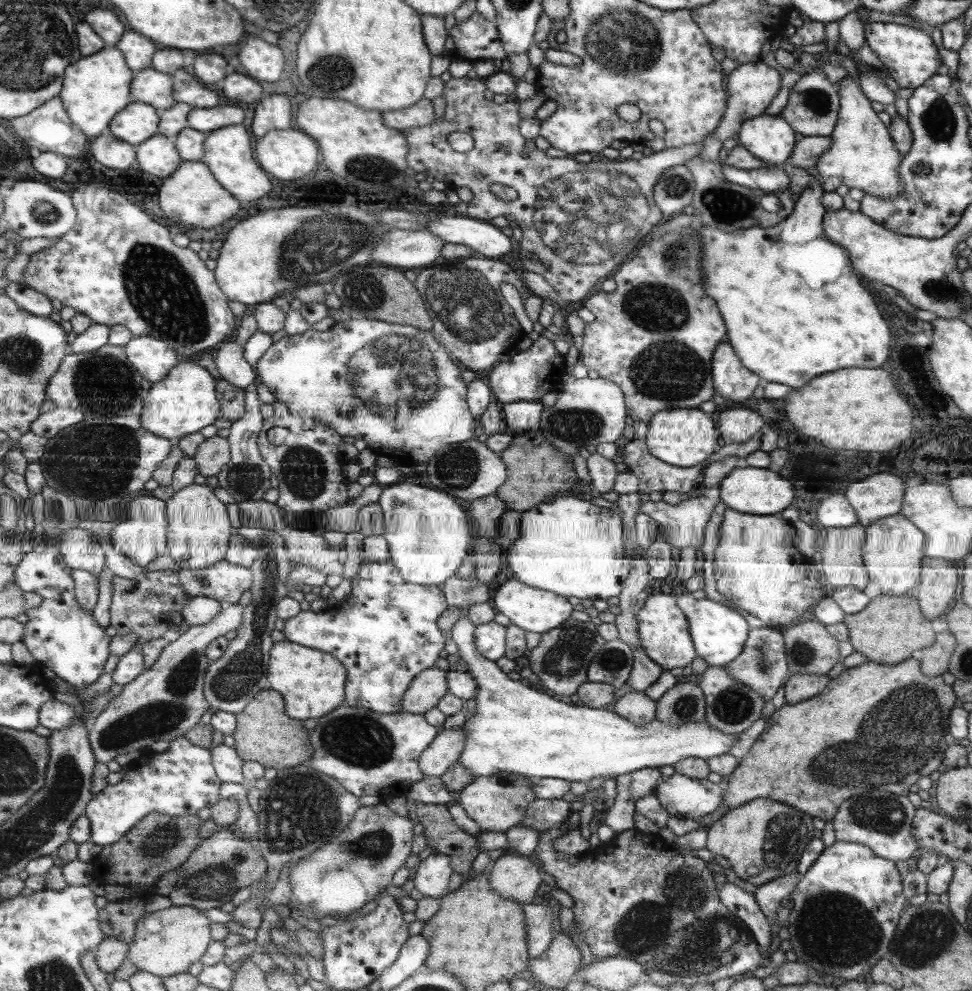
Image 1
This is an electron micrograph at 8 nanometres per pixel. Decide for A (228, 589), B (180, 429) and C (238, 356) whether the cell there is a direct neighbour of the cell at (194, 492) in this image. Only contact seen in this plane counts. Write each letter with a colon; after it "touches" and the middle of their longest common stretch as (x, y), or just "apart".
A: touches (203, 567)
B: apart
C: apart

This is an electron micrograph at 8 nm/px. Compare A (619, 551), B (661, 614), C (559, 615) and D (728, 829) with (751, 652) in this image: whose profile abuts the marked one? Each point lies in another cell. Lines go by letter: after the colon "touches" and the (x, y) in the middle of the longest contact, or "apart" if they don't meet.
A: apart
B: apart
C: apart
D: apart

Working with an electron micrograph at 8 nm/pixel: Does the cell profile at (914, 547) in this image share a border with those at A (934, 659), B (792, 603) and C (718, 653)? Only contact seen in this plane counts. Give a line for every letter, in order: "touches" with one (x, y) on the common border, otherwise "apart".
A: apart
B: apart
C: apart

